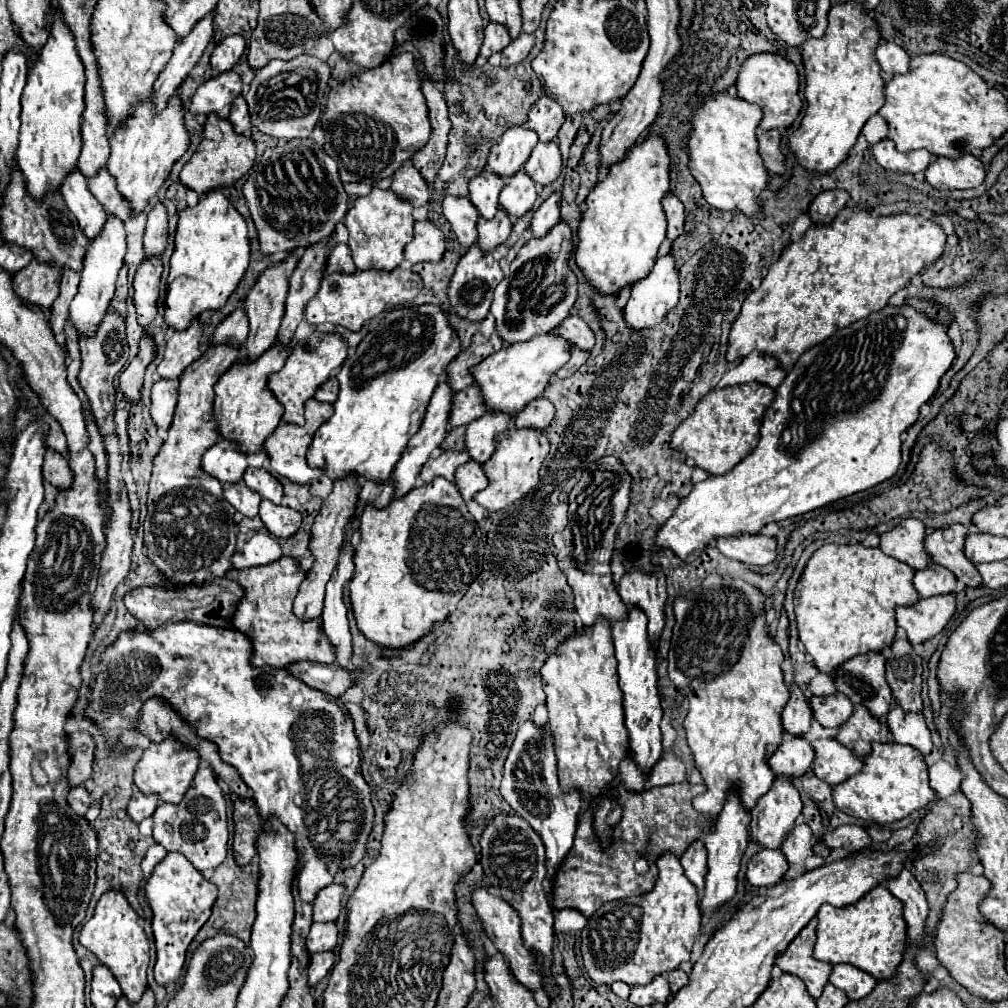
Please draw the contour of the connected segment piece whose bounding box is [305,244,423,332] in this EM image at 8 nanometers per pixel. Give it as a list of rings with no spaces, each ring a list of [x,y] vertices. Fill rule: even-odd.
[[[337,244],[329,258],[327,258],[327,274],[321,280],[321,288],[313,300],[309,300],[305,308],[305,320],[309,324],[337,324],[351,332],[359,332],[361,326],[375,318],[381,312],[389,312],[405,302],[411,302],[423,288],[421,276],[407,268],[393,268],[393,270],[355,270],[351,260],[351,252],[347,244]],[[331,272],[345,272],[345,274],[331,274]]]

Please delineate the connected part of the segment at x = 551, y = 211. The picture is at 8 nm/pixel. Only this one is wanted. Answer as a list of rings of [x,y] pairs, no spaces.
[[[555,190],[547,200],[543,200],[543,204],[535,210],[533,214],[533,220],[531,220],[531,230],[533,230],[533,236],[541,236],[541,234],[547,234],[547,230],[551,230],[559,220],[559,202],[561,202],[561,192]]]

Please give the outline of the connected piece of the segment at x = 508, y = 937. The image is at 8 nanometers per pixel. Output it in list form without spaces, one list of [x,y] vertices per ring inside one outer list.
[[[483,886],[475,888],[473,894],[471,894],[471,898],[473,898],[473,906],[475,906],[475,910],[477,910],[477,916],[479,916],[481,922],[483,922],[483,928],[485,928],[487,936],[491,938],[491,942],[495,944],[495,948],[505,956],[505,960],[507,960],[507,964],[509,964],[513,976],[515,976],[523,986],[527,986],[529,990],[541,988],[541,974],[539,974],[539,970],[537,970],[537,962],[535,962],[533,954],[523,946],[523,940],[521,940],[521,922],[519,922],[517,912],[515,912],[503,898],[495,896],[489,888],[483,888]]]

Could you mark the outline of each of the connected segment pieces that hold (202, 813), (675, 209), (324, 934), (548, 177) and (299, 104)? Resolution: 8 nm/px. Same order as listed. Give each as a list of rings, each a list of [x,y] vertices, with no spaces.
[[[201,764],[197,776],[185,798],[179,804],[161,802],[153,814],[153,840],[165,846],[169,852],[181,852],[191,860],[191,864],[203,872],[207,868],[217,868],[227,856],[227,802],[223,790],[209,764]]]
[[[667,194],[663,198],[663,206],[665,206],[665,216],[667,216],[667,238],[675,240],[679,234],[683,234],[685,208],[683,208],[679,196],[675,196],[675,194]]]
[[[315,922],[307,936],[309,954],[333,950],[337,944],[337,936],[339,936],[339,930],[335,922]]]
[[[557,140],[547,144],[537,142],[529,160],[525,162],[525,170],[541,186],[553,182],[561,172],[561,150],[557,146]]]
[[[297,56],[293,60],[273,60],[261,70],[257,70],[249,92],[245,94],[245,100],[249,104],[251,122],[261,132],[279,138],[281,142],[293,140],[293,138],[309,138],[319,114],[321,114],[321,102],[329,88],[331,68],[309,56]]]

